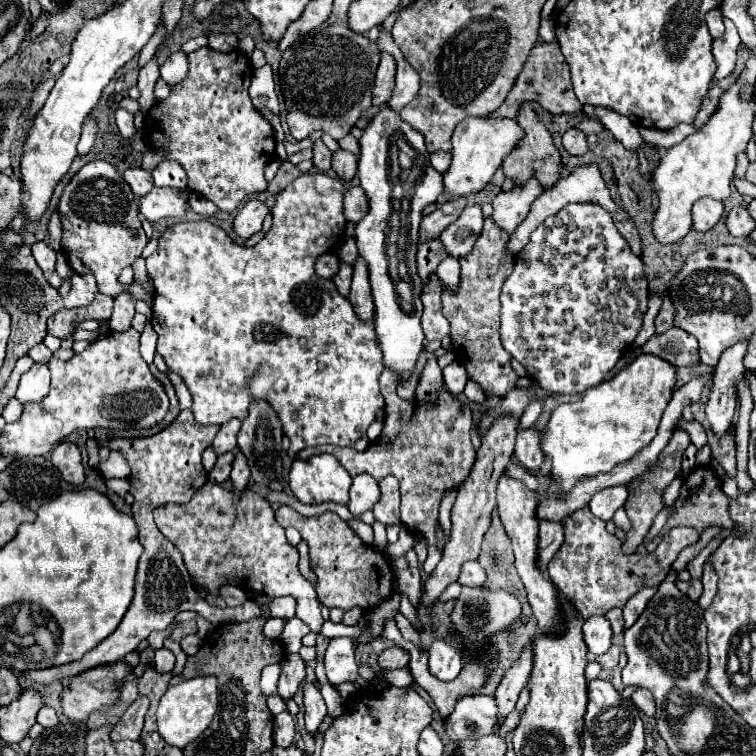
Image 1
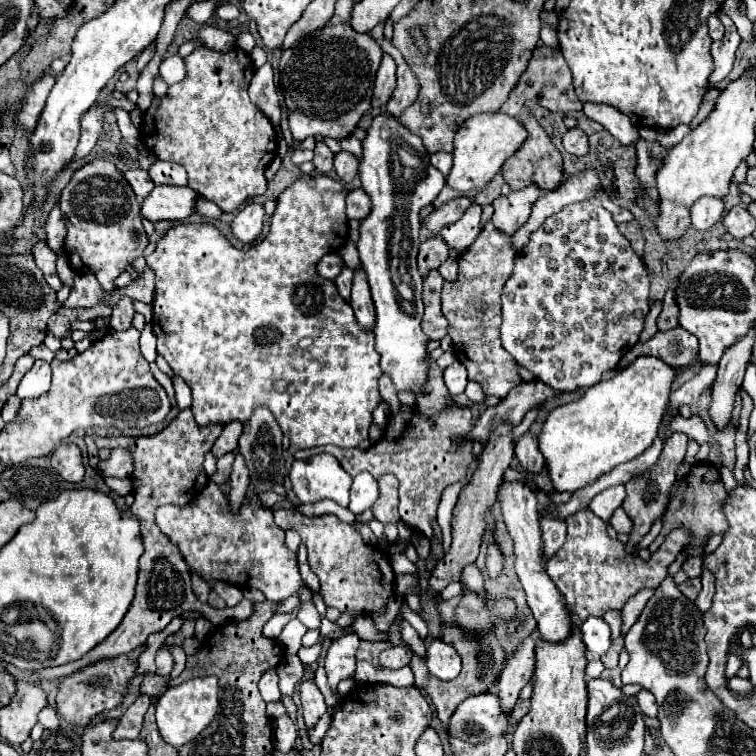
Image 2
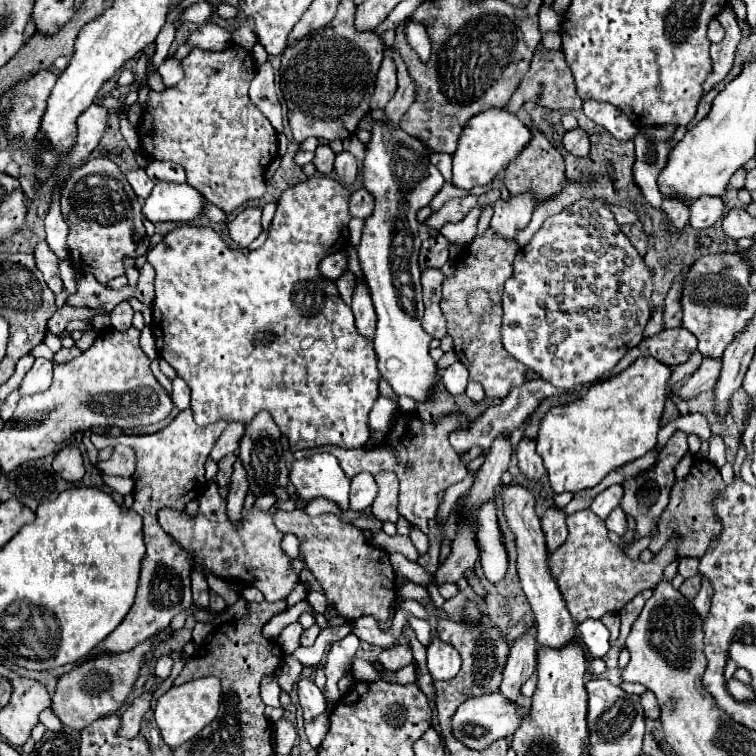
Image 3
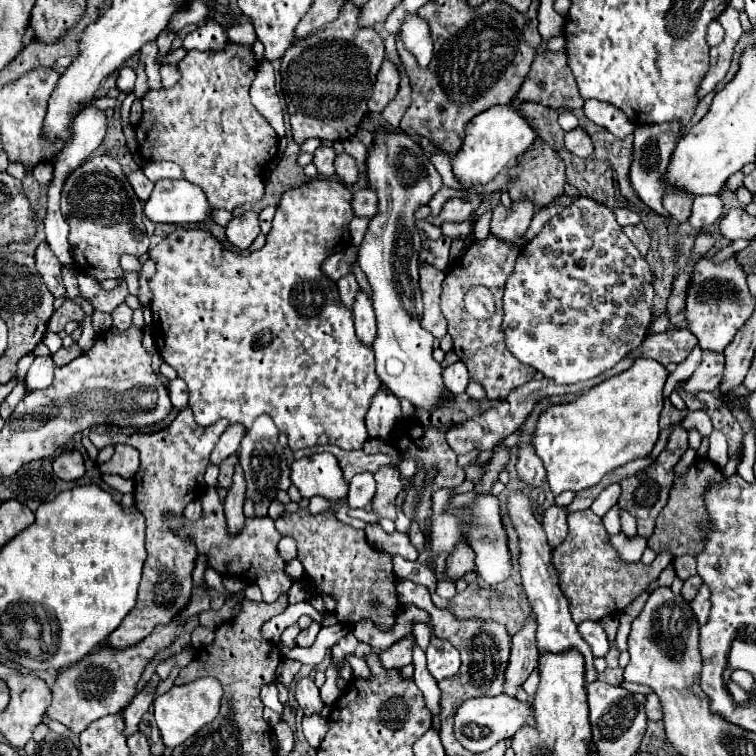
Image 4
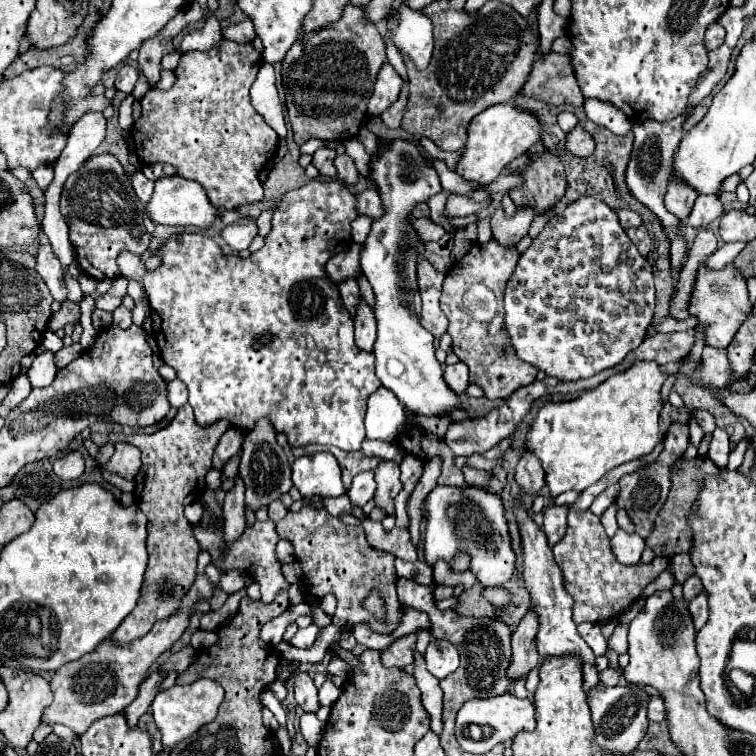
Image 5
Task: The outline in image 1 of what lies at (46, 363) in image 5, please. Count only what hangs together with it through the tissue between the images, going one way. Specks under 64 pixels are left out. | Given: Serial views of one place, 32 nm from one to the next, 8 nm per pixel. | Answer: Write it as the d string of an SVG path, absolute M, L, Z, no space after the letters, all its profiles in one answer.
M34 364L28 372L22 374L16 398L20 404L42 402L50 388L50 370L46 364Z

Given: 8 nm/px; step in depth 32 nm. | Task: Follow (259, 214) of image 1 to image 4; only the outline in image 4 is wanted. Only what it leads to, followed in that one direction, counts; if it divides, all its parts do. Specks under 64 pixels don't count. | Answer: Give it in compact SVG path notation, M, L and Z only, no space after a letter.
M252 210L244 212L242 216L236 216L226 226L226 236L228 236L230 244L234 244L238 250L248 248L258 234L260 234L258 212L252 212Z

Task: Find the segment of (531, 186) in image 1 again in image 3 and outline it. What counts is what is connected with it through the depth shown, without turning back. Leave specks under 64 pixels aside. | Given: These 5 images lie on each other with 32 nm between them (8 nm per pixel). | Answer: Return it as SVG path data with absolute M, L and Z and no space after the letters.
M522 192L516 196L510 194L508 200L496 200L494 216L490 222L492 228L506 238L514 238L516 232L526 228L530 222L534 202L534 192Z

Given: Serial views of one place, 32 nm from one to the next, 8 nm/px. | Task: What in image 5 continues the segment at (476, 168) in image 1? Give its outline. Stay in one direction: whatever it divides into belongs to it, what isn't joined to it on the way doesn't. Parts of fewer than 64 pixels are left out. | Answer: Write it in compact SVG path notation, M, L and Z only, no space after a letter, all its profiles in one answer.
M496 104L494 108L486 108L468 124L468 138L464 152L456 162L456 174L468 182L490 184L496 176L518 156L526 154L540 140L540 124L534 114L514 108L514 104Z

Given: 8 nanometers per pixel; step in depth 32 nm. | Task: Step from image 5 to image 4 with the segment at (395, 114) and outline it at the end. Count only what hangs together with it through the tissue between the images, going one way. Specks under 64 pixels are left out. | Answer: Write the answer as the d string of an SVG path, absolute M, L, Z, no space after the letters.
M400 66L400 90L398 90L396 98L394 98L394 100L384 108L384 112L382 112L382 114L384 114L384 118L386 118L386 122L388 122L390 126L398 128L400 118L404 116L406 108L408 108L408 106L410 106L410 102L412 102L410 94L412 94L410 80L408 80L408 76L406 76L404 66Z

